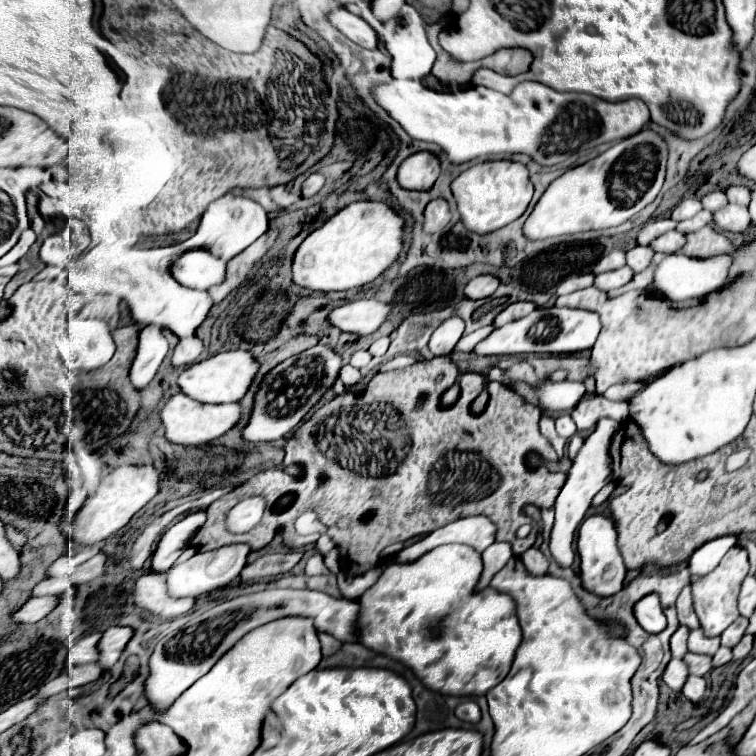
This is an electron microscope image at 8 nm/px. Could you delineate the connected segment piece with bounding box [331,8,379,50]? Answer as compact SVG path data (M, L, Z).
M335 8L331 12L333 16L333 26L343 32L349 40L353 40L355 44L359 44L361 48L377 48L377 32L357 14L351 14L347 8Z

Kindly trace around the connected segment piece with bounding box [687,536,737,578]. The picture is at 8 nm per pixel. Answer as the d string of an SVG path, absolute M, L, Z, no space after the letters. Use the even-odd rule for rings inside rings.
M721 536L715 538L707 544L703 544L701 548L697 548L691 558L687 560L687 568L689 568L689 576L707 576L713 568L717 568L717 564L721 562L721 558L725 556L725 552L729 548L733 548L737 544L735 536Z

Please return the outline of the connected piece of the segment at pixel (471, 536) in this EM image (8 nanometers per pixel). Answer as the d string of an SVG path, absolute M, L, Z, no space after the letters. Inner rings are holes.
M487 516L461 518L461 520L455 520L447 526L431 532L429 536L415 542L413 546L403 548L403 552L397 554L395 560L399 564L411 564L417 558L421 558L423 554L431 552L433 548L443 546L443 544L453 544L453 542L467 544L481 554L483 550L487 550L495 542L495 530L497 528L493 526L493 522L489 522Z

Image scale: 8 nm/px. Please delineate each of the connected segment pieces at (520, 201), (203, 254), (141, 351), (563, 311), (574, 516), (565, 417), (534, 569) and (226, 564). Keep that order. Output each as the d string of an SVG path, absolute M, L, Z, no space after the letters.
M485 160L461 172L451 182L451 192L463 226L475 234L489 234L517 220L525 212L533 196L533 186L523 164L509 160Z
M189 250L175 260L175 264L171 266L171 276L181 282L181 286L207 290L209 286L223 282L225 262L211 256L207 250Z
M151 324L139 332L137 354L131 364L131 372L129 372L131 384L137 390L145 388L153 380L153 376L155 376L157 368L161 366L163 358L167 356L167 352L169 352L169 342L163 336L163 326Z
M535 308L531 314L495 328L485 340L481 340L473 354L477 356L517 356L517 354L573 354L587 350L595 344L601 332L601 320L595 312L573 308Z
M629 401L618 402L623 406L621 412L617 412L617 422L615 418L601 418L597 422L597 428L595 432L585 440L585 444L581 446L579 454L575 456L573 460L573 466L569 470L569 476L567 476L567 482L565 486L561 488L557 500L555 500L555 526L553 526L553 532L551 532L551 544L549 544L549 550L551 550L551 556L555 558L555 562L561 566L561 568L569 568L573 564L573 540L575 540L575 530L577 526L581 524L581 520L585 518L585 512L589 510L591 506L591 500L593 496L607 484L611 482L611 456L609 456L609 444L611 444L611 438L613 434L619 430L619 426L623 424L629 418Z
M561 414L557 420L555 420L555 426L557 426L557 434L559 436L573 436L573 430L577 430L575 428L575 422L571 420L571 416L569 414Z
M529 548L525 554L523 554L523 562L525 562L525 568L531 572L531 574L543 574L547 572L547 560L545 556L541 554L539 548Z
M231 544L231 546L221 546L221 548L205 552L205 554L195 554L187 562L171 566L169 572L167 572L167 592L169 592L169 596L173 596L173 598L185 598L185 596L197 598L205 592L227 586L243 570L245 558L247 558L249 552L251 552L251 548L247 544Z

